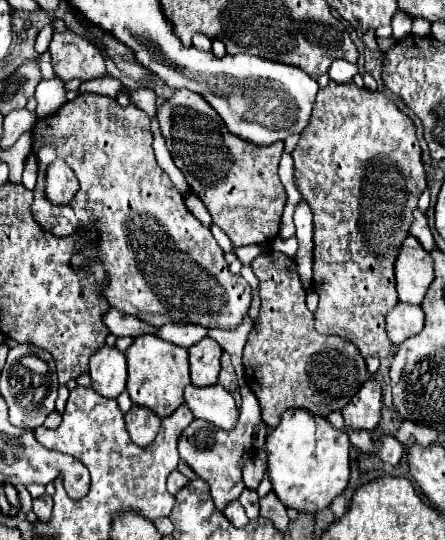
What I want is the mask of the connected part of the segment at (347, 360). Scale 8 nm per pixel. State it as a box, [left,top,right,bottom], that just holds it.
[244,250,370,428]

